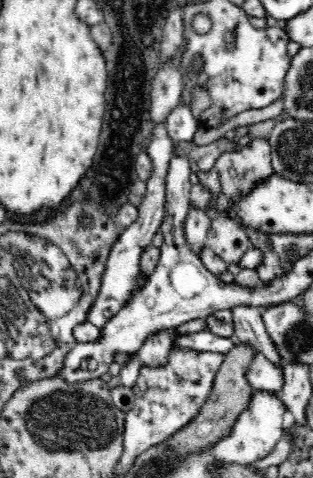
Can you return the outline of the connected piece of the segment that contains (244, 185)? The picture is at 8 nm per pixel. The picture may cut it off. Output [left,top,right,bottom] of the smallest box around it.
[216,139,274,205]

